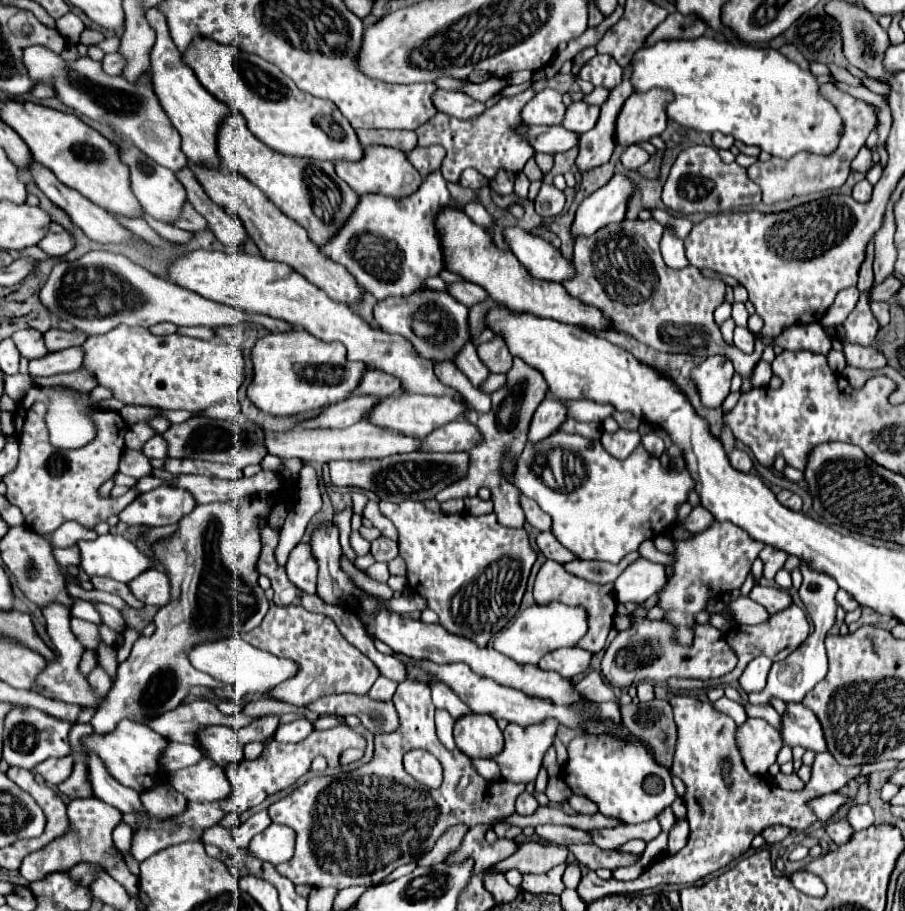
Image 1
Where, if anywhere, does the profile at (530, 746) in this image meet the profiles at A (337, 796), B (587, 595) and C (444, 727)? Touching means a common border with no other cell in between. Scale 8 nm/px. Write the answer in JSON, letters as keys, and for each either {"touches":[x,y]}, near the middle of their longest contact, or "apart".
{"A":{"touches":[513,781]},"B":"apart","C":"apart"}

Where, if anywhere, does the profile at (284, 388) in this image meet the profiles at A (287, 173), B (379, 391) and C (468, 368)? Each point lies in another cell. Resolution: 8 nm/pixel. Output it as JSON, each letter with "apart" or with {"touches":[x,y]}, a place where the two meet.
{"A":"apart","B":{"touches":[358,383]},"C":"apart"}

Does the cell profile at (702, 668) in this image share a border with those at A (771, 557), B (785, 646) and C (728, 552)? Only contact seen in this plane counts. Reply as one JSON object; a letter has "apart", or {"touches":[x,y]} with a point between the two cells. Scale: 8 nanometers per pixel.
{"A":"apart","B":{"touches":[712,677]},"C":{"touches":[672,633]}}

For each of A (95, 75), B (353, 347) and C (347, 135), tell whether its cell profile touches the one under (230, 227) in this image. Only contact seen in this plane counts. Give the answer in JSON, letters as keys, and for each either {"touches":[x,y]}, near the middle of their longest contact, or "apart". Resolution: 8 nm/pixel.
{"A":{"touches":[182,168]},"B":{"touches":[233,250]},"C":"apart"}

